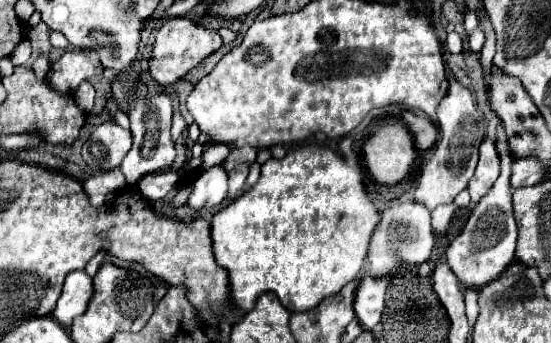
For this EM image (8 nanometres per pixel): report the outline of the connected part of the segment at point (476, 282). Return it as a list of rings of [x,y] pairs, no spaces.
[[[497,127],[499,137],[499,155],[501,155],[501,175],[495,181],[493,189],[475,205],[467,225],[463,231],[451,241],[447,247],[447,263],[451,271],[457,275],[461,285],[467,285],[469,289],[481,287],[493,279],[497,279],[515,259],[515,241],[517,241],[517,225],[513,219],[513,205],[511,205],[511,155],[507,149],[507,135],[503,127]]]

